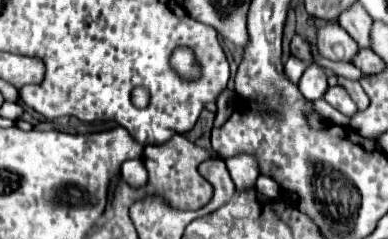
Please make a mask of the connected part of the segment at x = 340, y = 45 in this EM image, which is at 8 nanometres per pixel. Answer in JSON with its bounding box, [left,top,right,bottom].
[317,23,359,63]

